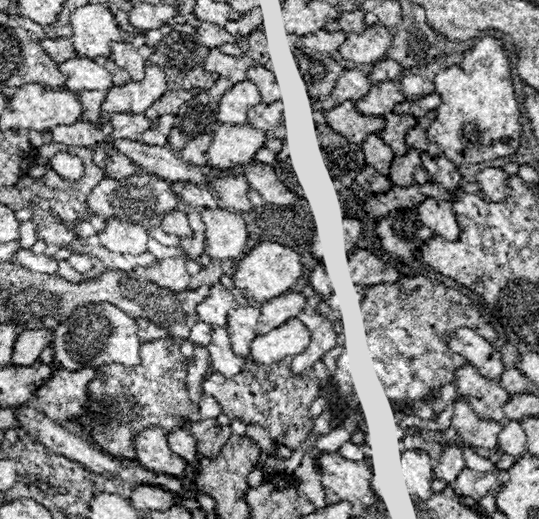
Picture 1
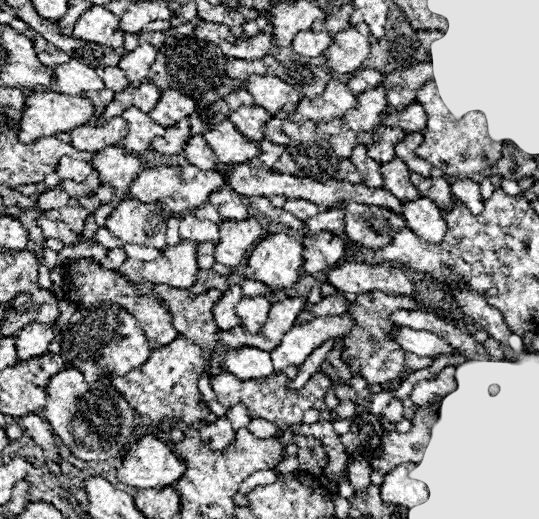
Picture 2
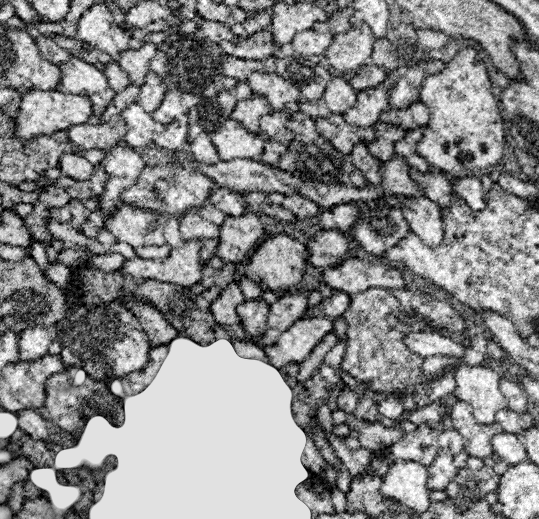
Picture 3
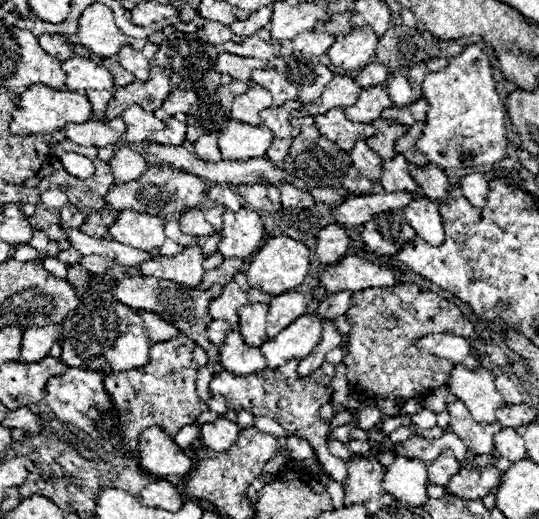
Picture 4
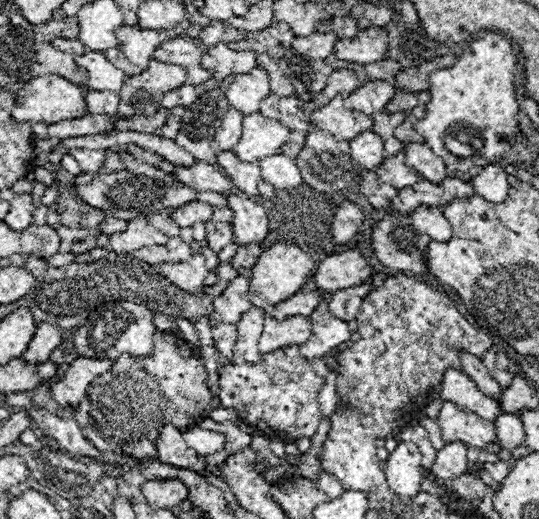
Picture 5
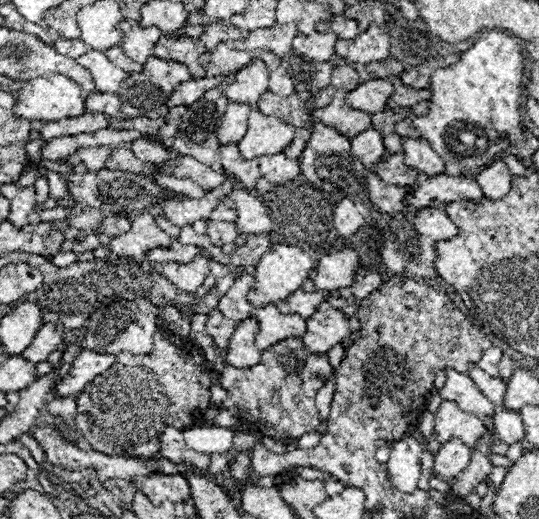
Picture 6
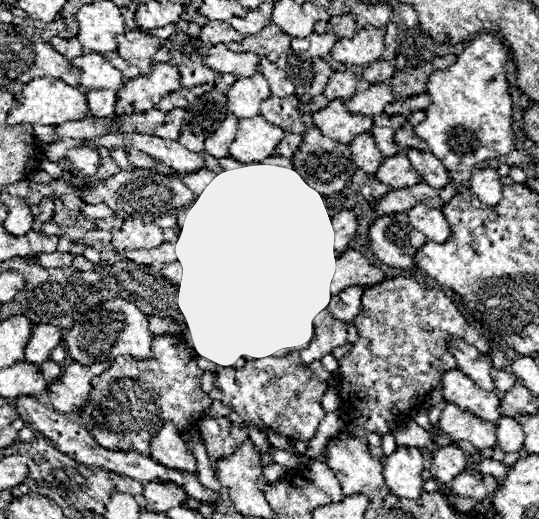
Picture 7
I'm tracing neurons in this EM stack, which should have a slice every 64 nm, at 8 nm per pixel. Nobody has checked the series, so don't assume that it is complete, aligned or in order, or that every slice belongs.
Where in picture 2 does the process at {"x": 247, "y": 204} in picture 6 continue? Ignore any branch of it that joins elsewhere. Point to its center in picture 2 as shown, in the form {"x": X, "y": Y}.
{"x": 238, "y": 239}

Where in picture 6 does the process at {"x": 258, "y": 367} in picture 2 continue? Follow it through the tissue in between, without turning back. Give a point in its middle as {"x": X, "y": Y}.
{"x": 219, "y": 328}

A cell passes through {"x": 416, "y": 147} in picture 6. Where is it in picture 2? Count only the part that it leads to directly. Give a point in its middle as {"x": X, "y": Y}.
{"x": 438, "y": 189}

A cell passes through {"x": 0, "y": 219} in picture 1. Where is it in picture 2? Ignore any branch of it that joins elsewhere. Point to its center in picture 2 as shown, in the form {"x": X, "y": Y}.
{"x": 9, "y": 233}

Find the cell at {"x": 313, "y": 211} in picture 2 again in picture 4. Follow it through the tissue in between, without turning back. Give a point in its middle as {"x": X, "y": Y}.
{"x": 296, "y": 199}

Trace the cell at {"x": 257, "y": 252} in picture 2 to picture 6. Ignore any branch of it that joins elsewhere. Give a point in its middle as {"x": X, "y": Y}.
{"x": 284, "y": 270}

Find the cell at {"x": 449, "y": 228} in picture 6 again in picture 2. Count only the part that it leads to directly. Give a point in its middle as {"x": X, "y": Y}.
{"x": 424, "y": 218}

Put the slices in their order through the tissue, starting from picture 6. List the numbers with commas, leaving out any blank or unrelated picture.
6, 5, 7, 1, 4, 3, 2

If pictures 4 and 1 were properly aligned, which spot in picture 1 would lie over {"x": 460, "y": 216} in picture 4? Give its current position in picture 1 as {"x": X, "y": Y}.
{"x": 473, "y": 212}

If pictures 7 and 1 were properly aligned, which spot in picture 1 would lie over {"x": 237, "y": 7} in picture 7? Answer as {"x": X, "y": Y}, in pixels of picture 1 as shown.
{"x": 231, "y": 9}

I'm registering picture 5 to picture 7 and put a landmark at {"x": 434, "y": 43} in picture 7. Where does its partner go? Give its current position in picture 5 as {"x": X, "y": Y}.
{"x": 434, "y": 43}

